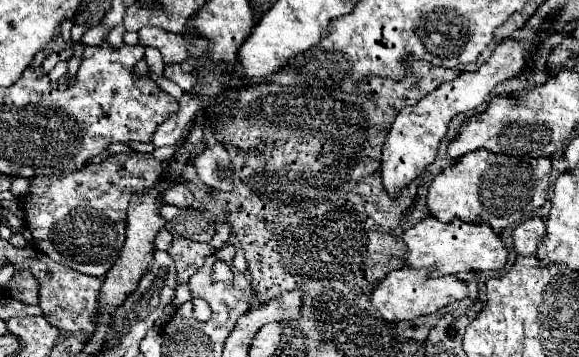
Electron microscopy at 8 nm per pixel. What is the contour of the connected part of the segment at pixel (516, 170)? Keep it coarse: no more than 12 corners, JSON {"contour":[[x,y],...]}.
{"contour":[[474,151],[434,177],[442,223],[494,231],[546,203],[550,159]]}

